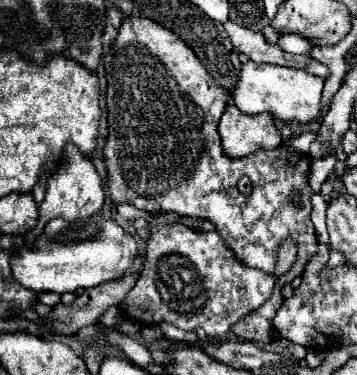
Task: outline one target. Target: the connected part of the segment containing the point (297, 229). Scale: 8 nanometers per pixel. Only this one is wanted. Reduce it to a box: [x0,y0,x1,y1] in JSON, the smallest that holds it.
[102,16,318,346]

